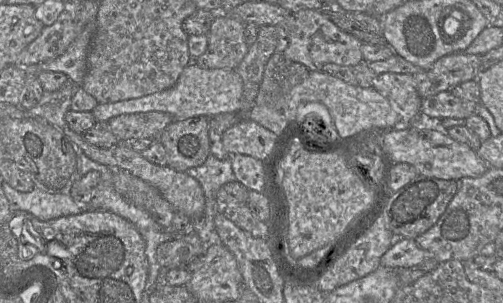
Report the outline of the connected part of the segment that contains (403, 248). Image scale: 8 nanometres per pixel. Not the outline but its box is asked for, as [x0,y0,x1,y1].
[380,238,433,268]

